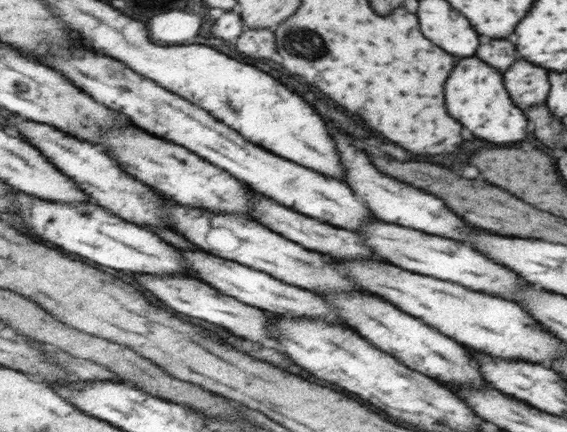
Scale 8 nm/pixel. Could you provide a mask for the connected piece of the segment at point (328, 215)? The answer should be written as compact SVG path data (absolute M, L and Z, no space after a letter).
M78 50L74 54L70 52L70 56L68 52L56 54L48 60L48 64L62 74L68 74L68 78L76 82L76 86L84 86L84 90L88 90L88 94L92 94L98 102L104 102L114 110L124 110L124 114L136 118L136 124L140 128L148 130L150 134L156 132L156 136L160 138L180 142L180 146L188 146L190 150L196 150L196 154L224 168L230 176L236 176L236 180L244 178L244 182L252 186L252 190L264 194L264 198L270 198L280 206L292 206L292 210L302 216L340 226L344 230L358 230L360 226L378 220L372 216L372 208L368 208L368 202L358 198L346 182L332 180L328 176L322 176L320 172L312 172L312 168L288 162L286 158L274 156L246 142L242 136L238 136L234 130L224 126L224 122L216 120L200 106L168 92L154 80L136 74L124 62L118 62L110 56L96 56L92 52Z

